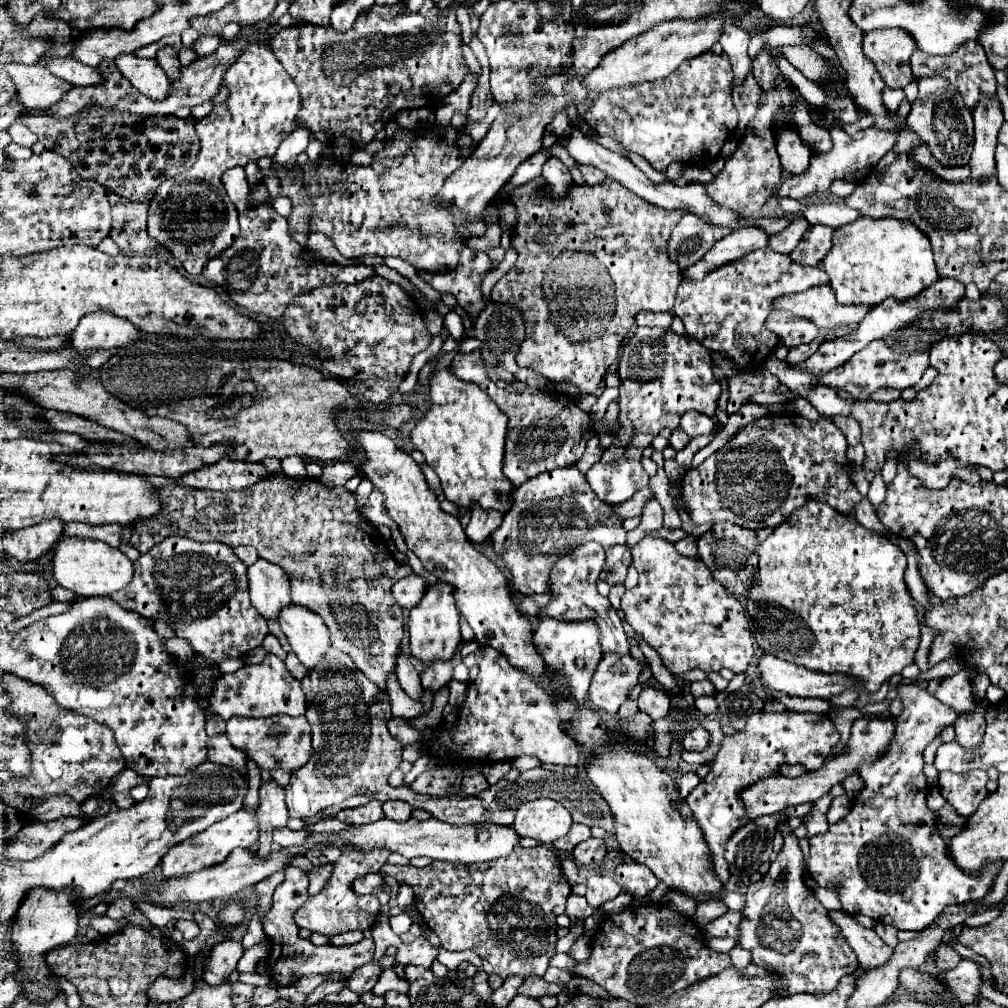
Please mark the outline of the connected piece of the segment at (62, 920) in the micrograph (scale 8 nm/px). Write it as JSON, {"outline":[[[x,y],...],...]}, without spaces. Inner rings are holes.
{"outline":[[[33,890],[25,902],[21,902],[21,910],[13,922],[13,948],[19,954],[19,964],[23,966],[21,986],[27,992],[27,998],[39,1004],[47,1004],[55,994],[57,986],[47,980],[51,970],[45,964],[45,954],[55,946],[63,946],[77,934],[81,902],[69,902],[69,890],[61,890],[61,894],[53,894],[53,890]]]}

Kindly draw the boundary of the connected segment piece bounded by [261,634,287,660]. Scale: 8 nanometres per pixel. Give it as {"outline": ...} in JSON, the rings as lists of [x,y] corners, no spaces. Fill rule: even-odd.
{"outline":[[[269,634],[265,640],[263,640],[263,644],[261,644],[267,652],[273,652],[275,656],[279,656],[281,660],[285,660],[285,656],[287,656],[287,652],[281,648],[281,644],[279,644],[279,640],[273,636],[273,634]]]}

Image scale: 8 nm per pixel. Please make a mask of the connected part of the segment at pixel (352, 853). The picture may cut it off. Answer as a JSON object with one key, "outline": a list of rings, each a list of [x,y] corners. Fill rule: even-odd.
{"outline":[[[353,846],[341,848],[341,858],[333,864],[331,876],[323,890],[309,900],[295,912],[295,922],[299,928],[307,928],[311,932],[321,932],[325,936],[335,936],[343,932],[365,932],[373,926],[379,914],[379,900],[375,894],[355,894],[353,882],[369,872],[379,872],[381,866],[389,860],[389,850],[373,848],[373,850],[353,850]]]}

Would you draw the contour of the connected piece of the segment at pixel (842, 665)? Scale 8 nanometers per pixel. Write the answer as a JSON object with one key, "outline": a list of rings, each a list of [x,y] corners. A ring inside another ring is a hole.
{"outline":[[[809,498],[809,502],[801,508],[797,508],[781,526],[777,526],[773,530],[773,534],[757,546],[757,556],[759,556],[759,564],[755,570],[755,584],[749,588],[747,592],[747,600],[745,600],[745,608],[749,614],[749,622],[753,624],[753,632],[757,638],[759,648],[765,648],[765,652],[793,662],[793,664],[801,664],[807,670],[815,670],[815,672],[825,672],[825,674],[833,674],[833,672],[841,672],[841,674],[851,674],[855,678],[861,678],[865,684],[867,692],[875,692],[881,688],[883,682],[887,682],[893,674],[899,674],[905,666],[909,666],[913,662],[913,654],[919,646],[919,616],[913,604],[913,598],[909,594],[909,588],[903,580],[903,572],[907,568],[907,558],[905,552],[891,542],[889,536],[881,534],[881,532],[873,532],[867,530],[865,526],[861,526],[853,516],[845,516],[837,510],[833,510],[827,502],[813,502],[813,498]]]}

